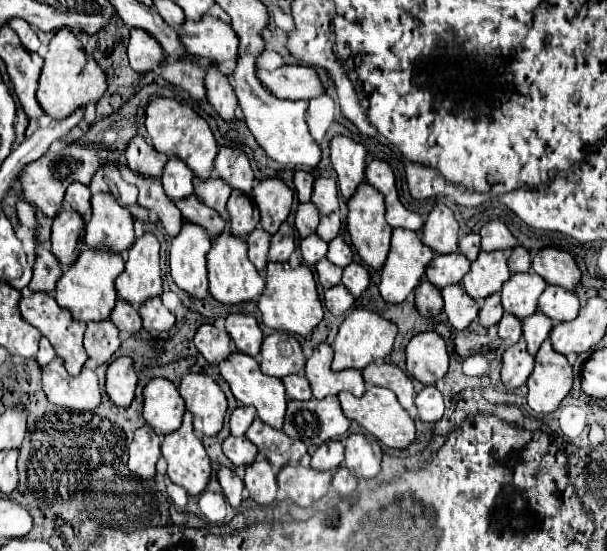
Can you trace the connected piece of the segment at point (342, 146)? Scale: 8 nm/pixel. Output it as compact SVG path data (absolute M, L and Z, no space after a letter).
M337 134L331 138L329 148L331 162L339 180L339 190L343 198L349 198L353 196L357 184L365 178L365 146L361 142L355 142L353 138Z

